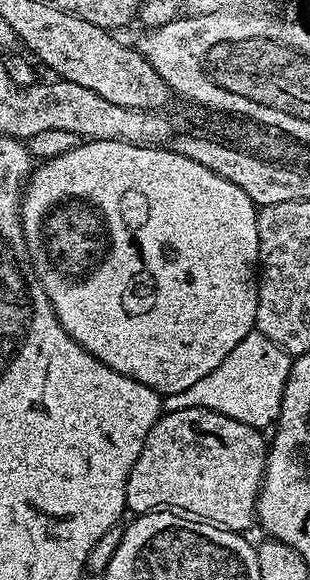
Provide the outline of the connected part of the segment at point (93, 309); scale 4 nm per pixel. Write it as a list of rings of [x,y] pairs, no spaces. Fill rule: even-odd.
[[[92,139],[79,142],[70,151],[39,162],[31,170],[30,178],[24,184],[20,235],[26,238],[26,251],[34,258],[37,282],[46,290],[48,301],[62,328],[84,350],[92,353],[92,357],[104,361],[108,369],[116,369],[116,373],[132,377],[132,381],[140,381],[140,385],[148,385],[165,397],[196,385],[200,377],[212,373],[212,369],[216,369],[216,365],[220,365],[220,361],[224,361],[224,357],[228,357],[228,353],[232,353],[232,349],[236,349],[236,345],[240,345],[240,341],[255,330],[260,278],[258,213],[259,208],[254,206],[252,197],[248,197],[244,189],[232,185],[232,181],[224,181],[224,177],[216,177],[212,169],[204,169],[204,165],[196,165],[196,161],[172,149],[126,143],[123,139]]]

